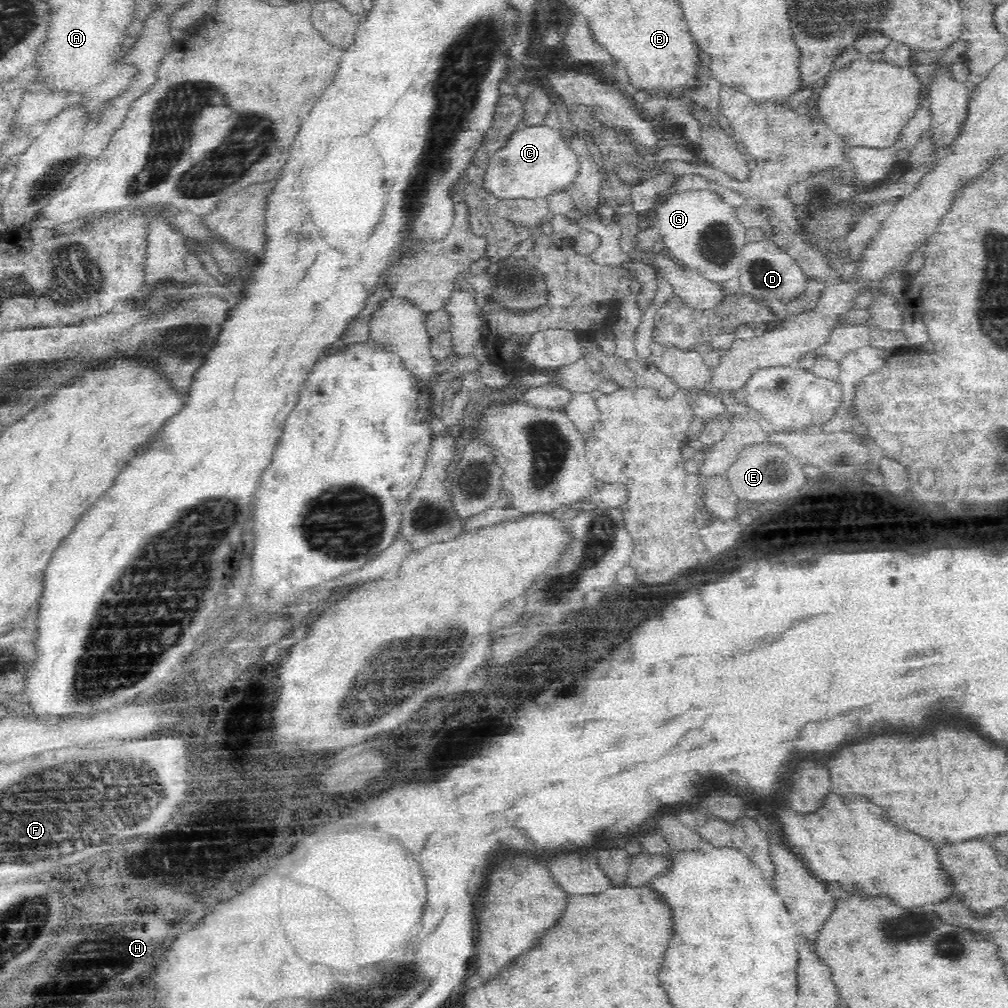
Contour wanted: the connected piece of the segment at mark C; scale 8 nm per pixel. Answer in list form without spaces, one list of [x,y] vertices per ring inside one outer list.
[[[545,124],[516,130],[504,146],[492,156],[484,178],[484,186],[499,199],[538,198],[564,189],[578,174],[578,157],[572,152],[562,129]]]

